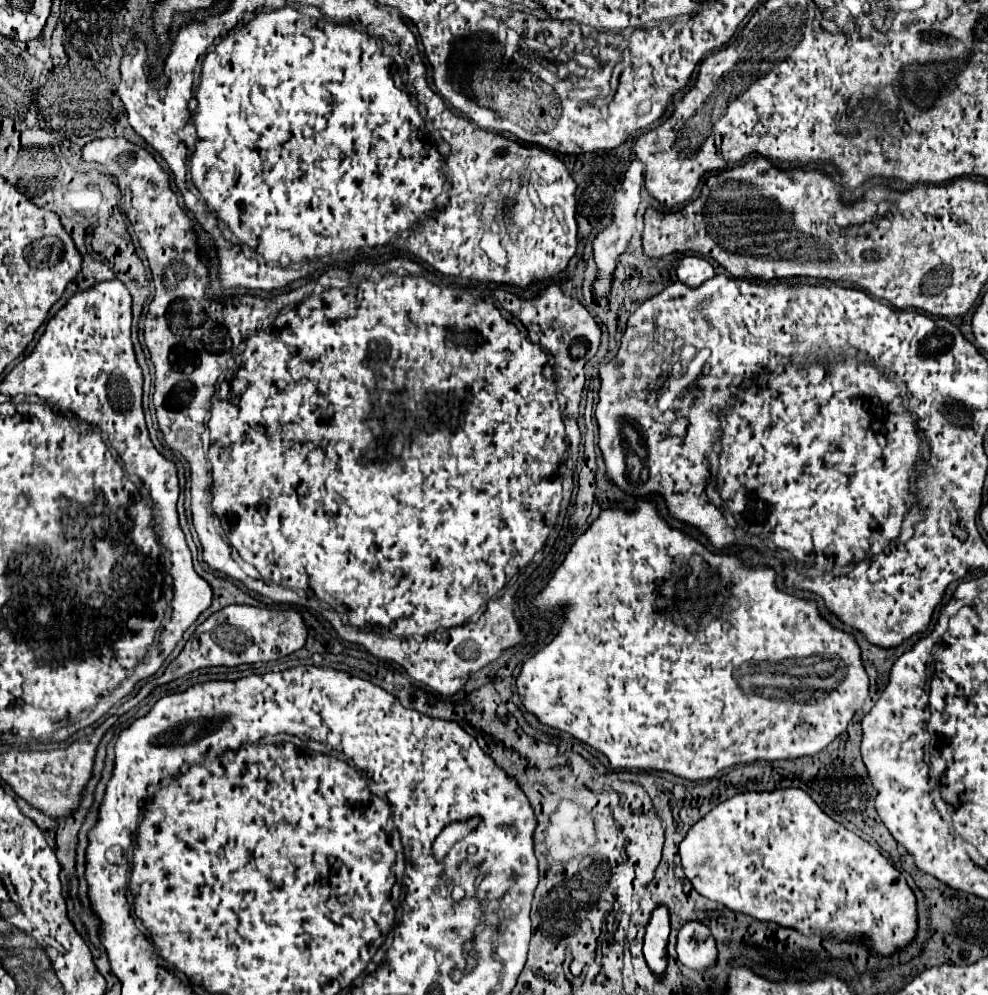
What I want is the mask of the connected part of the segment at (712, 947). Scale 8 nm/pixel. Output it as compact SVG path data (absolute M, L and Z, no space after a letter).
M690 920L678 932L676 952L682 964L692 970L702 970L716 962L716 940L704 922Z

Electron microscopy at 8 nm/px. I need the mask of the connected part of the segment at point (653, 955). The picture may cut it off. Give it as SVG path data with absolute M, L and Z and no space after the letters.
M662 904L652 910L644 934L644 956L656 976L662 976L666 970L668 934L670 934L670 914L668 908Z

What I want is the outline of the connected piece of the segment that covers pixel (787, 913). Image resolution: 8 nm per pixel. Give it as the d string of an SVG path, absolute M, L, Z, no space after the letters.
M800 788L744 792L724 800L688 830L680 844L680 858L688 880L702 896L752 918L796 928L806 936L834 932L840 940L866 938L868 946L884 956L916 936L916 898L904 876L872 844L832 822Z

